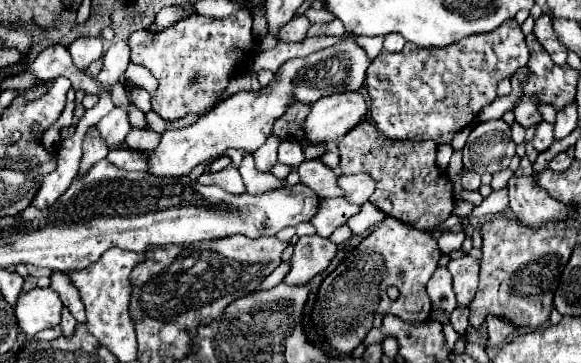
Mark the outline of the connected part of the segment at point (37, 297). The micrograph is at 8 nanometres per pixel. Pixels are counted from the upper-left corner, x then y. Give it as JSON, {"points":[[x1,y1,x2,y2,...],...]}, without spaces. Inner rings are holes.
{"points":[[34,288,18,298,16,316,18,328,26,332,26,336,34,336,44,328,52,328,60,324,60,312,64,304,52,288]]}

